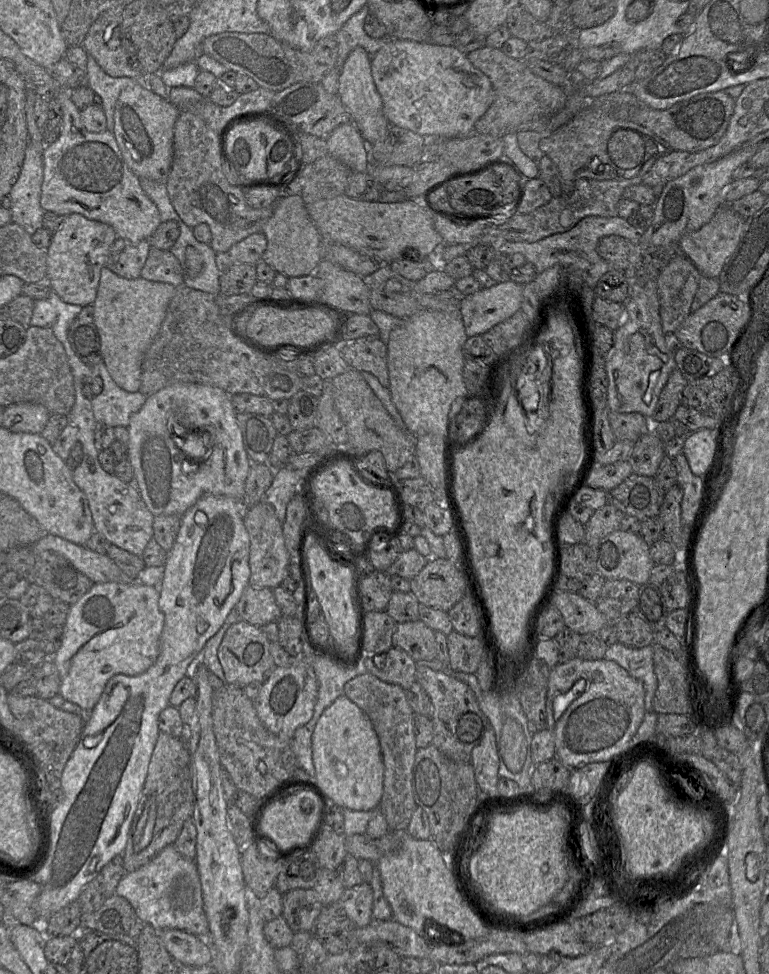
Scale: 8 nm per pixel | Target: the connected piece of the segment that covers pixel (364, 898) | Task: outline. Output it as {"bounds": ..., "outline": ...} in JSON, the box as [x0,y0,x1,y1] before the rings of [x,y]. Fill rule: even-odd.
{"bounds":[338,883,373,927],"outline":[[[369,883],[346,888],[338,902],[356,927],[367,926],[373,920],[373,890]]]}

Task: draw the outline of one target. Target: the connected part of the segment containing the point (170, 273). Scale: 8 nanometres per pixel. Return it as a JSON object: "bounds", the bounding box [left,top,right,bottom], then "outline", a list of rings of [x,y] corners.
{"bounds":[140,246,184,287],"outline":[[[154,246],[150,247],[140,277],[175,287],[184,285],[184,270],[178,259],[169,250],[160,250]]]}

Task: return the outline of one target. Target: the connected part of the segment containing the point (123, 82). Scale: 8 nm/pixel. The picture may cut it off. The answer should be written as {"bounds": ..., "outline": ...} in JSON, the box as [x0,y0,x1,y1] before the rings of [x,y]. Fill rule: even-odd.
{"bounds":[85,56,142,131],"outline":[[[88,56],[85,68],[86,86],[91,88],[101,98],[107,120],[107,130],[113,131],[115,105],[121,92],[134,84],[141,84],[142,81],[129,77],[112,77],[106,74],[96,61]]]}

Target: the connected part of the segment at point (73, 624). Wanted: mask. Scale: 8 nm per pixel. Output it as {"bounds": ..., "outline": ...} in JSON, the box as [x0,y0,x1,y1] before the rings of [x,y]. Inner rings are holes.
{"bounds":[50,582,165,711],"outline":[[[138,582],[96,583],[78,602],[71,605],[63,625],[61,646],[50,658],[60,675],[59,695],[78,705],[83,711],[92,711],[112,677],[118,674],[136,676],[148,670],[158,658],[165,622],[164,614],[159,608],[159,596],[159,588]]]}

